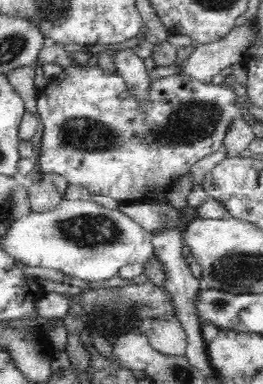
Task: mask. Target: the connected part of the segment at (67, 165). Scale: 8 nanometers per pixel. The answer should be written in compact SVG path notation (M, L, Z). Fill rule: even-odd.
M75 64L74 66L70 66L70 68L63 68L61 74L58 74L58 76L48 81L47 86L42 89L40 96L37 97L38 118L40 118L43 123L42 146L39 151L39 160L37 161L42 178L47 178L51 173L55 173L64 176L69 184L86 187L86 190L89 190L92 196L101 194L110 196L117 201L140 202L142 200L153 200L154 196L158 197L160 194L166 193L172 182L178 180L179 176L189 173L190 167L194 166L194 164L202 160L205 156L223 149L224 136L226 136L226 130L228 130L230 122L232 122L234 118L240 118L242 116L239 104L237 103L237 94L233 90L225 85L216 86L212 83L202 83L200 80L190 75L184 75L183 73L177 73L173 76L151 78L149 92L144 99L136 97L136 95L128 89L124 77L118 74L108 74L106 70L100 70L98 65L82 66Z

